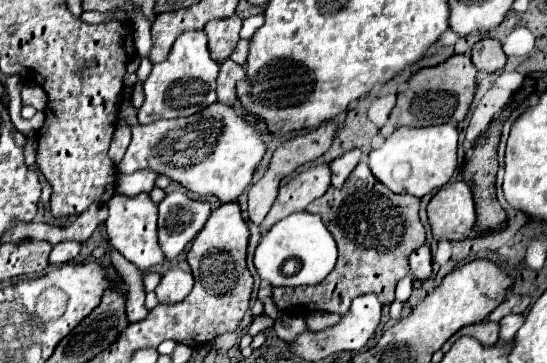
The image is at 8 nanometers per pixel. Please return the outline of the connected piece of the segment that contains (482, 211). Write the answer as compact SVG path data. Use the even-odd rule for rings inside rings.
M493 120L491 126L477 138L475 148L473 148L473 156L465 162L463 166L463 178L465 182L471 186L473 196L475 196L475 210L477 210L477 230L487 232L487 230L495 230L501 222L505 222L507 214L505 210L499 206L497 198L495 198L495 176L497 176L497 146L499 146L499 136L501 136L501 128L503 122L501 120Z

